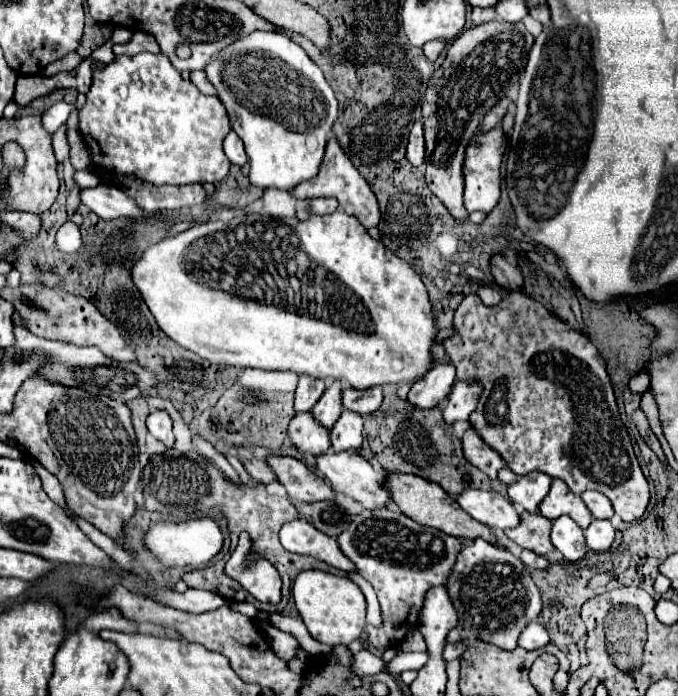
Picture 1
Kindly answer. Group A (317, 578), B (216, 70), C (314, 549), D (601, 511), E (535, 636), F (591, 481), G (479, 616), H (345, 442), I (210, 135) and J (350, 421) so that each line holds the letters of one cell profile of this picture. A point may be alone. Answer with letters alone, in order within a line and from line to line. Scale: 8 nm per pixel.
A
B
C
D
E
F
G
H J
I

